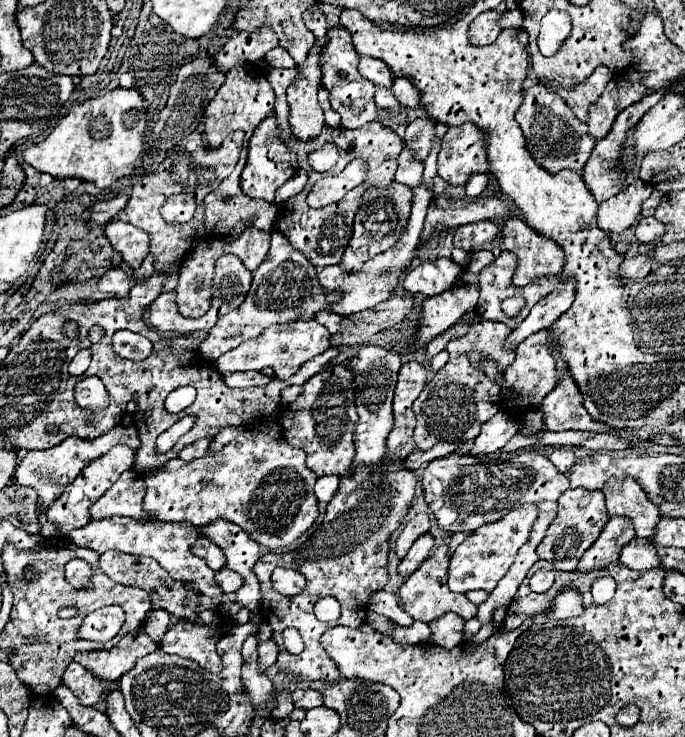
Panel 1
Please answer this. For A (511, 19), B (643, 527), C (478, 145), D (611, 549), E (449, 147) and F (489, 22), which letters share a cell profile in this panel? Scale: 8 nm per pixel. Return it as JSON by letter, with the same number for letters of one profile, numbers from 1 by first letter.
{"A":1,"B":2,"C":3,"D":4,"E":3,"F":5}

